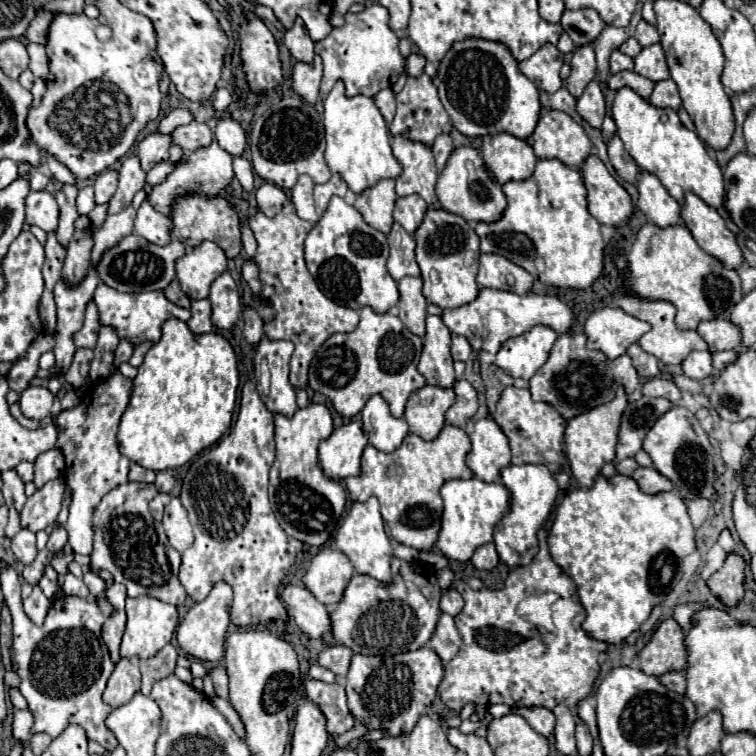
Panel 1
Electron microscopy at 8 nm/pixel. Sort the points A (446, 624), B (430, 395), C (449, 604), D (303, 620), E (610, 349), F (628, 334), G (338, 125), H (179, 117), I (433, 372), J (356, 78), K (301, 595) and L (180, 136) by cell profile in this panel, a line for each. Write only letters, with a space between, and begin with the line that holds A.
A
B
C
D K
E F
G
H
I
J
L

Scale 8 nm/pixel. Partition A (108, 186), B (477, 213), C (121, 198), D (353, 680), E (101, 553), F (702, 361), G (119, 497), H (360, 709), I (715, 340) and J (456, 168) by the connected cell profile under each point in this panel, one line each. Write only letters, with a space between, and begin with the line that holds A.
A
B J
C
D H
E G
F
I

